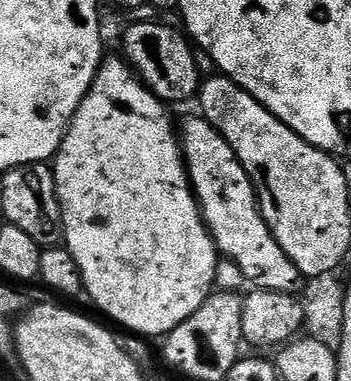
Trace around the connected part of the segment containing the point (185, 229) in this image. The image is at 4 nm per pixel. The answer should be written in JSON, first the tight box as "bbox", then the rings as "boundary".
{"bbox":[53,57,221,338],"boundary":[[[108,57],[99,67],[99,75],[95,77],[91,91],[87,93],[87,99],[75,114],[59,153],[53,159],[55,191],[63,213],[65,248],[73,256],[73,260],[77,260],[86,297],[91,297],[99,305],[101,313],[108,314],[113,321],[120,322],[125,329],[132,330],[135,334],[148,334],[149,337],[155,338],[158,334],[160,336],[170,334],[173,328],[189,320],[189,316],[193,316],[193,312],[197,312],[201,304],[205,304],[205,300],[211,297],[221,255],[215,241],[211,239],[211,231],[203,220],[199,201],[195,199],[195,192],[191,189],[191,180],[187,176],[187,163],[183,161],[181,138],[177,133],[177,126],[171,123],[170,112],[167,111],[170,109],[149,87],[143,85],[142,78],[131,69],[130,65],[122,57],[119,58]]]}

